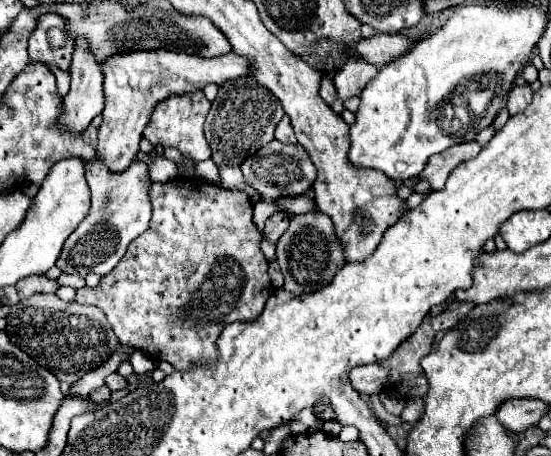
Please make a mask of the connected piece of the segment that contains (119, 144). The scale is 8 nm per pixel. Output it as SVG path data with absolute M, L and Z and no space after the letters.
M165 49L113 55L101 67L105 75L105 109L103 123L99 127L97 161L101 161L111 173L123 173L135 161L135 155L139 153L141 133L149 121L151 109L159 101L167 99L169 95L203 89L207 83L223 85L229 79L245 77L249 73L247 59L235 53L205 59L199 55L171 53Z

